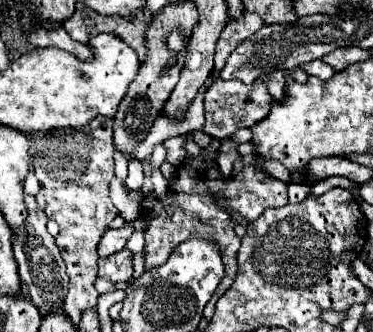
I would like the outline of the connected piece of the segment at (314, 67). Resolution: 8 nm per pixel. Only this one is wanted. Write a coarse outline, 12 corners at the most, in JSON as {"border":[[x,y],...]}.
{"border":[[321,59],[303,63],[307,75],[315,75],[323,81],[331,79],[333,71]]}

